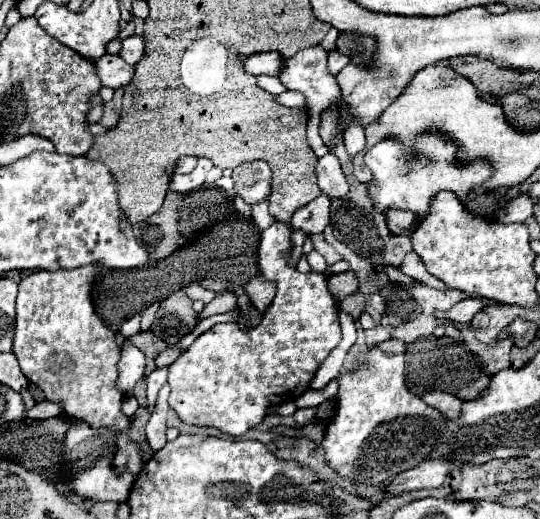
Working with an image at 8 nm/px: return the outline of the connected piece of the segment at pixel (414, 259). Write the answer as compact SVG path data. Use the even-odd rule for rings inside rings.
M409 251L409 253L405 255L405 261L403 261L401 269L403 269L405 275L413 277L413 279L419 281L419 283L425 283L425 285L435 287L435 289L447 289L447 285L445 285L441 279L437 279L437 277L433 277L433 275L427 273L425 263L421 261L421 257L419 257L415 251Z

